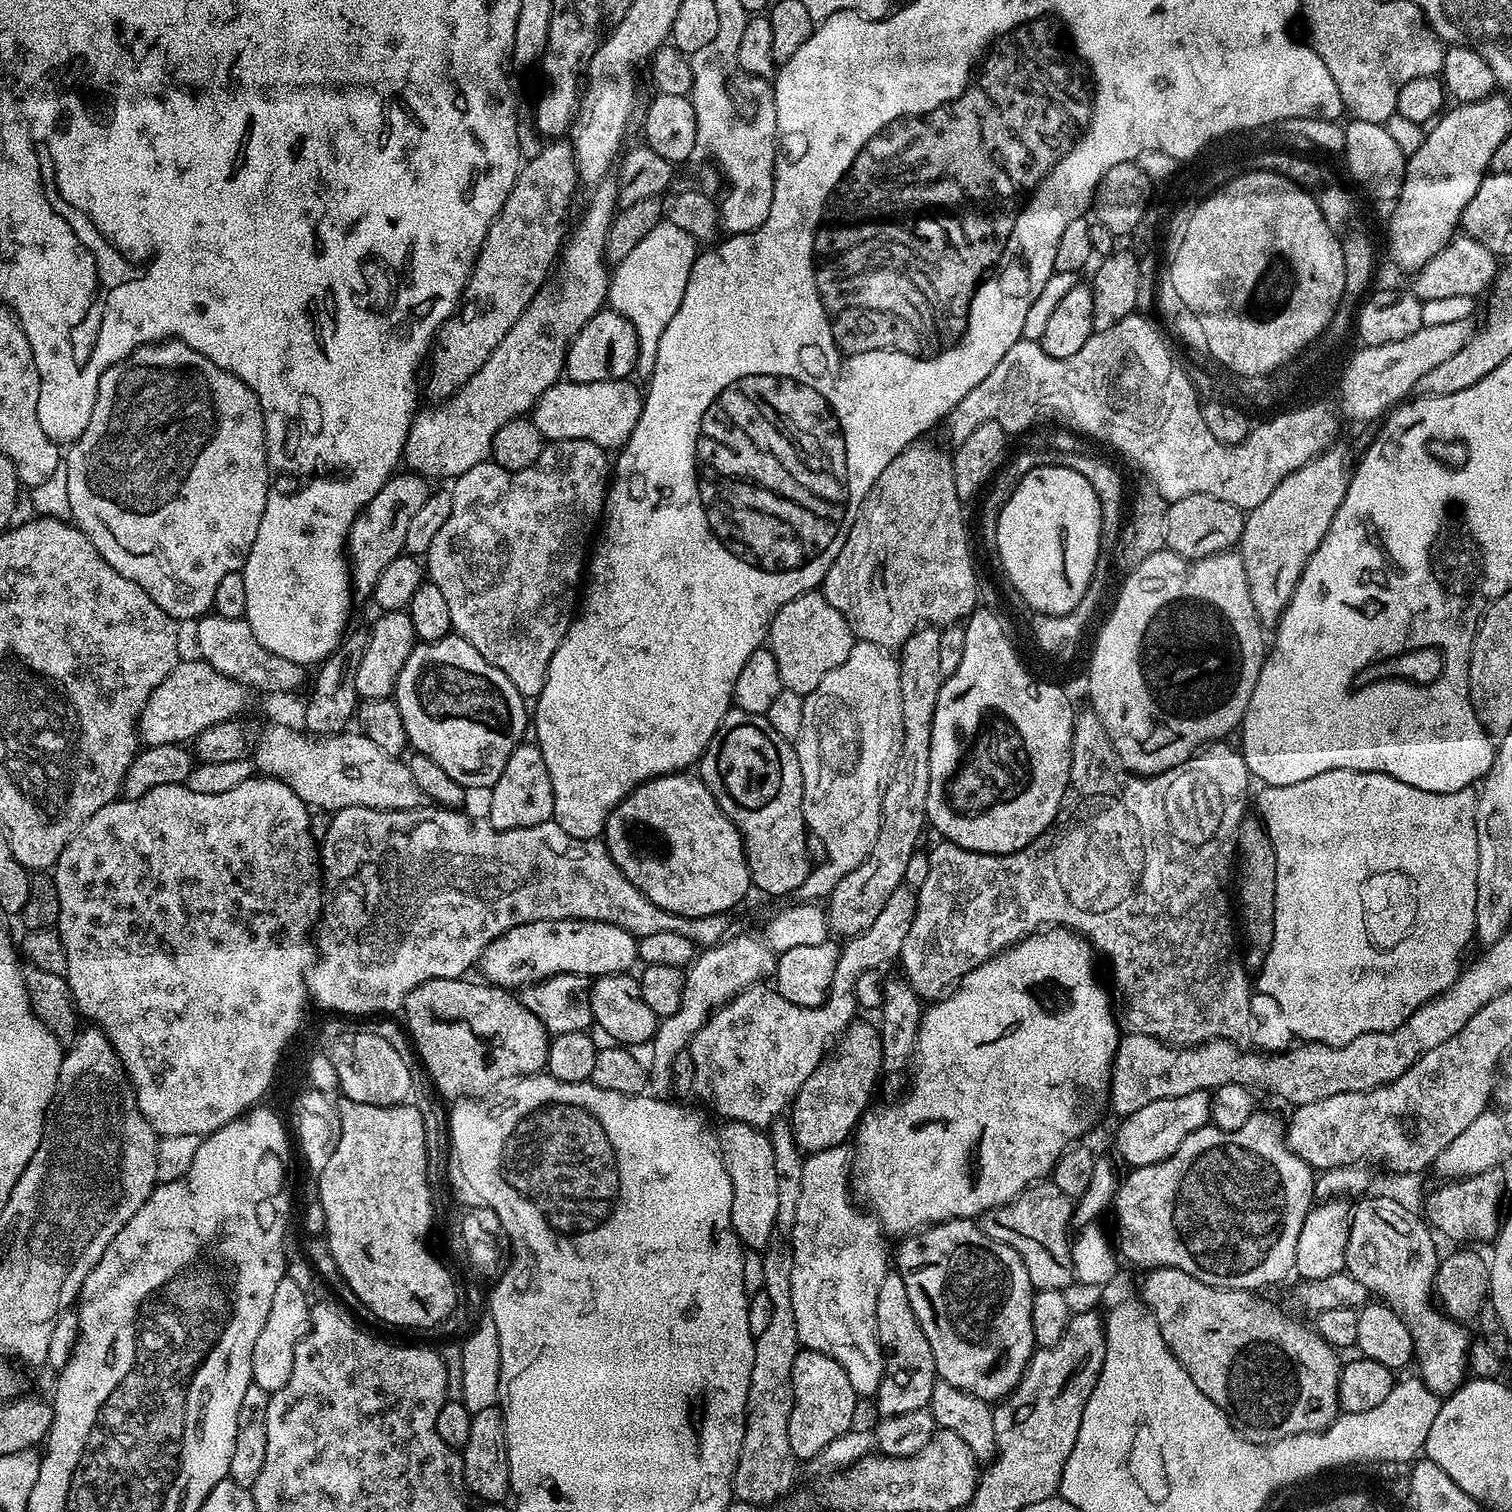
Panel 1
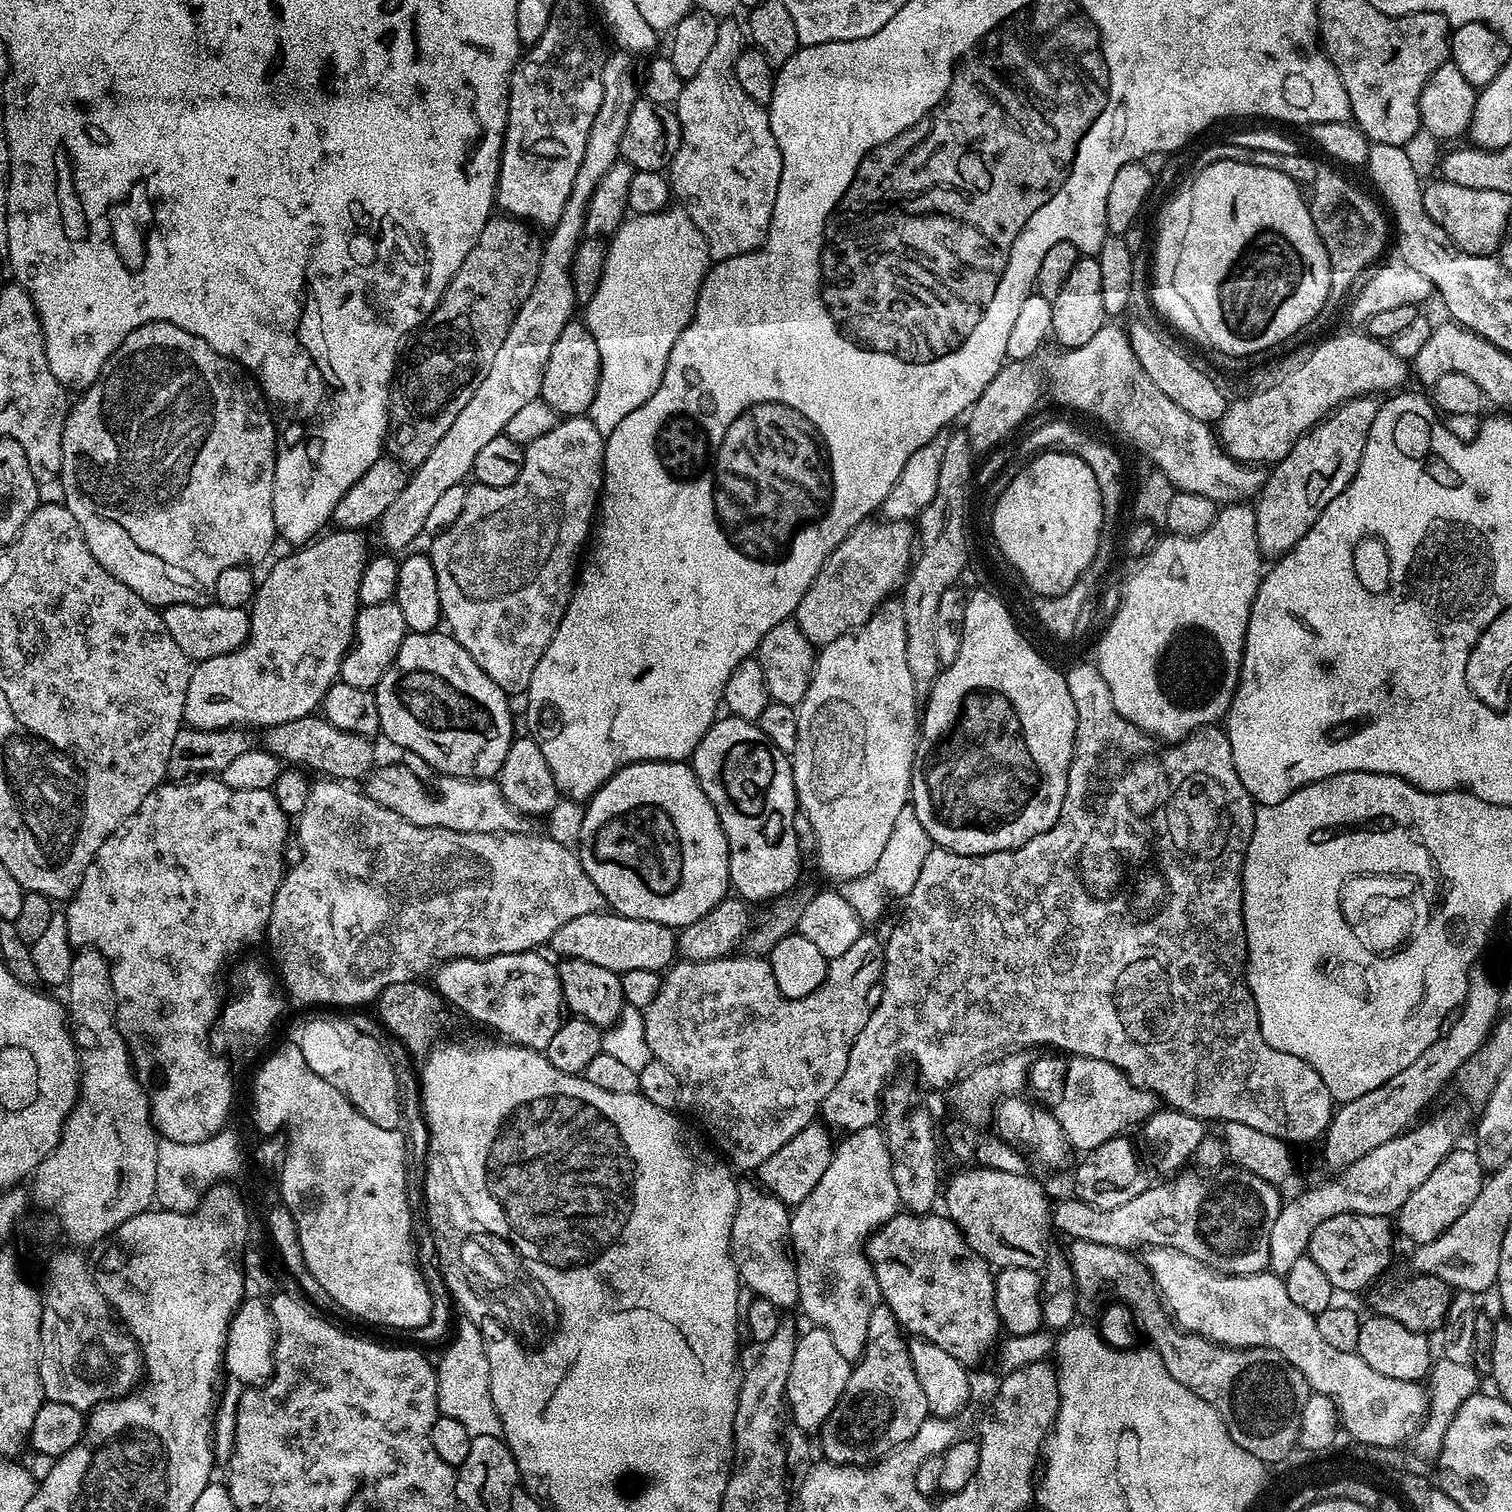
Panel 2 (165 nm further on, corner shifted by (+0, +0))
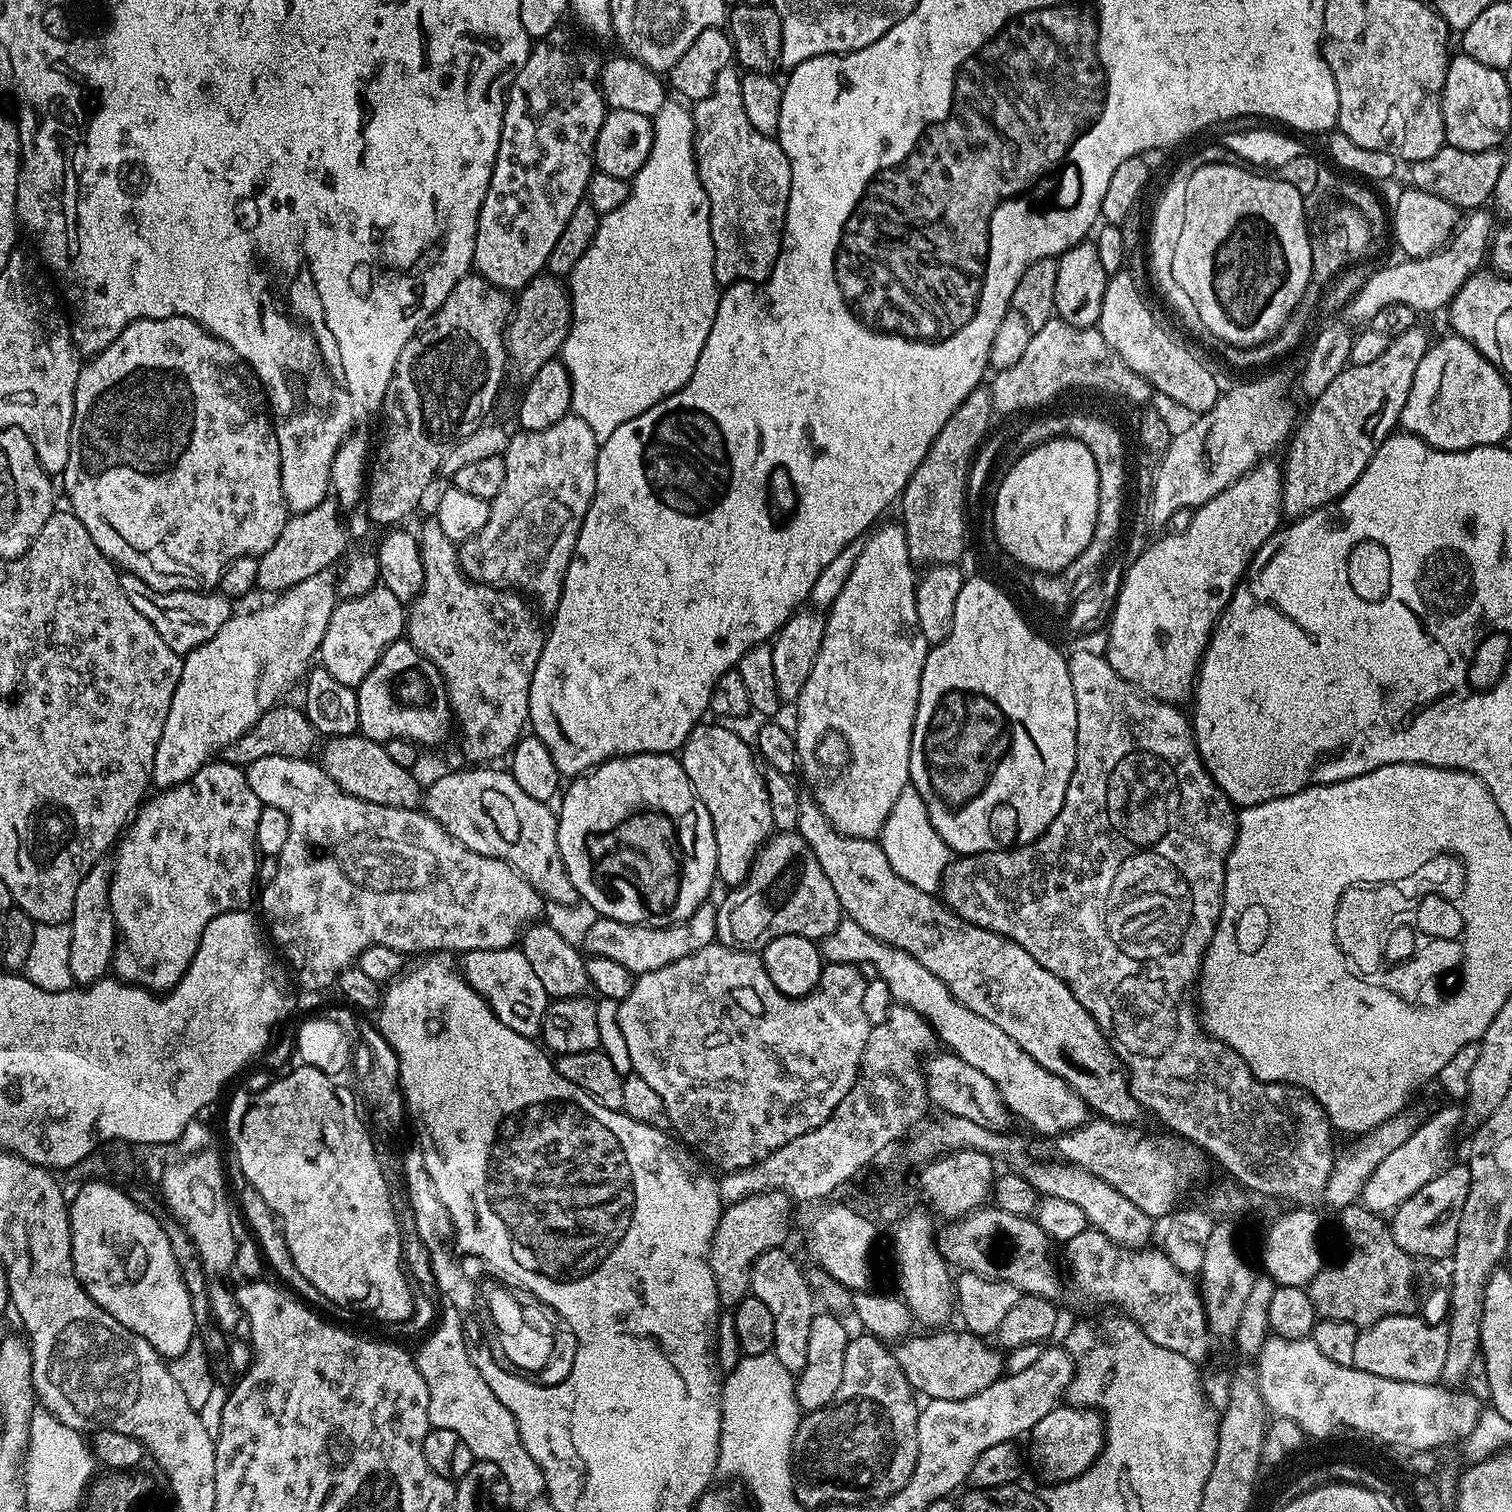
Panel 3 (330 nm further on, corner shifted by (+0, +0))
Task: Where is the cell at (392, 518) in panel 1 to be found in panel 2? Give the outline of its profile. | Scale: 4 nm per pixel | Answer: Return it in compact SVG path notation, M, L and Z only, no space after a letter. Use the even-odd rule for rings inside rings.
M332 530L329 536L327 534L321 535L319 538L292 550L289 556L282 557L265 574L264 580L262 576L250 605L250 639L233 652L199 661L192 669L192 677L188 683L188 693L186 694L186 706L184 707L184 723L187 727L220 732L223 728L238 728L257 724L260 730L267 730L282 722L294 722L294 718L306 718L313 715L323 705L326 690L330 690L330 686L337 683L344 655L352 649L352 639L356 636L356 616L362 607L358 586L362 582L364 567L367 566L370 559L368 540L364 535L365 533L360 530Z

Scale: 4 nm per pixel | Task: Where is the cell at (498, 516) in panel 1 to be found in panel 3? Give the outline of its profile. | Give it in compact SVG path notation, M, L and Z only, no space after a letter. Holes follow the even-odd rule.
M574 414L546 430L517 433L504 451L506 482L488 505L486 526L459 545L460 569L479 584L515 590L552 614L560 601L578 530L594 498L598 441L594 430Z

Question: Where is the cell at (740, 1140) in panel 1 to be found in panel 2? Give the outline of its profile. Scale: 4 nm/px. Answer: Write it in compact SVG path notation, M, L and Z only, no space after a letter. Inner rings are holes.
M759 1183L739 1185L740 1197L732 1223L732 1261L745 1289L753 1297L772 1302L779 1310L795 1309L800 1303L796 1261L790 1251L789 1205L765 1190Z

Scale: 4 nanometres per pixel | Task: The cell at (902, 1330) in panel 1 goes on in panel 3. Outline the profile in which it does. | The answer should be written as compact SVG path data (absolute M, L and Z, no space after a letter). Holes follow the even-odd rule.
M853 1335L846 1346L846 1362L842 1365L842 1386L838 1386L838 1394L834 1394L834 1398L830 1398L830 1402L826 1406L807 1413L801 1419L798 1430L794 1434L792 1475L796 1481L796 1497L798 1502L802 1502L805 1509L808 1510L812 1510L812 1508L820 1510L826 1504L867 1504L890 1498L894 1494L898 1494L898 1490L902 1490L902 1486L906 1486L906 1482L910 1482L910 1478L914 1474L914 1466L918 1462L918 1418L920 1417L921 1405L916 1404L917 1393L913 1391L902 1367L895 1360L893 1349L876 1336L859 1335Z

